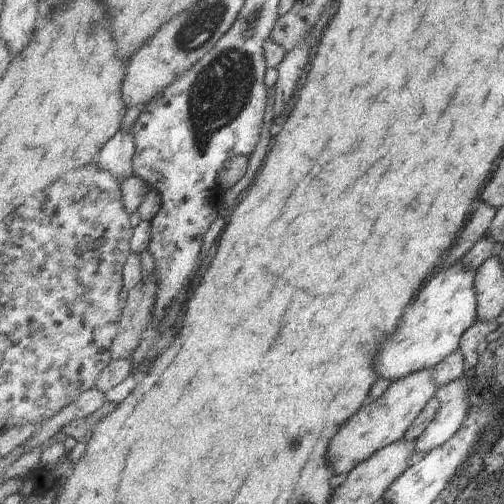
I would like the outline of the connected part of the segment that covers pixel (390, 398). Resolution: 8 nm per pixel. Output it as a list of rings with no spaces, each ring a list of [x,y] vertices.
[[[433,367],[393,381],[382,397],[364,406],[355,417],[350,419],[351,422],[347,426],[344,425],[339,430],[339,436],[335,436],[335,442],[331,442],[329,460],[334,472],[337,475],[344,472],[349,474],[354,467],[371,459],[375,452],[402,439],[405,432],[417,420],[417,416],[423,412],[423,408],[431,402],[431,398],[436,397],[439,390]]]

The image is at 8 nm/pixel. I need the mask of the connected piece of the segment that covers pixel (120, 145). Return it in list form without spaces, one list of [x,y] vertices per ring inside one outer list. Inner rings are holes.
[[[133,123],[128,129],[120,130],[117,135],[107,142],[97,157],[97,162],[103,171],[111,172],[121,182],[135,176],[132,164],[136,141]]]

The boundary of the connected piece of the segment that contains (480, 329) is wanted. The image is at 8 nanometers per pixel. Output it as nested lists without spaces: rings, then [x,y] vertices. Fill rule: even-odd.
[[[479,321],[462,337],[460,348],[466,359],[466,371],[472,372],[474,367],[479,363],[482,350],[485,346],[501,334],[501,322]]]

